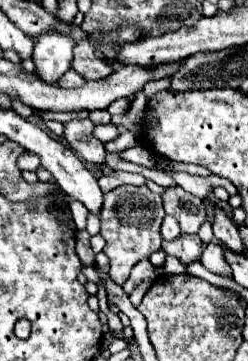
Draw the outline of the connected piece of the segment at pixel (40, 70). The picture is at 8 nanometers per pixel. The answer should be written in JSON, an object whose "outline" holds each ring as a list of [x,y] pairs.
{"outline":[[[52,28],[44,30],[34,46],[36,74],[48,84],[56,84],[56,80],[72,66],[72,48],[74,40],[68,34]]]}

